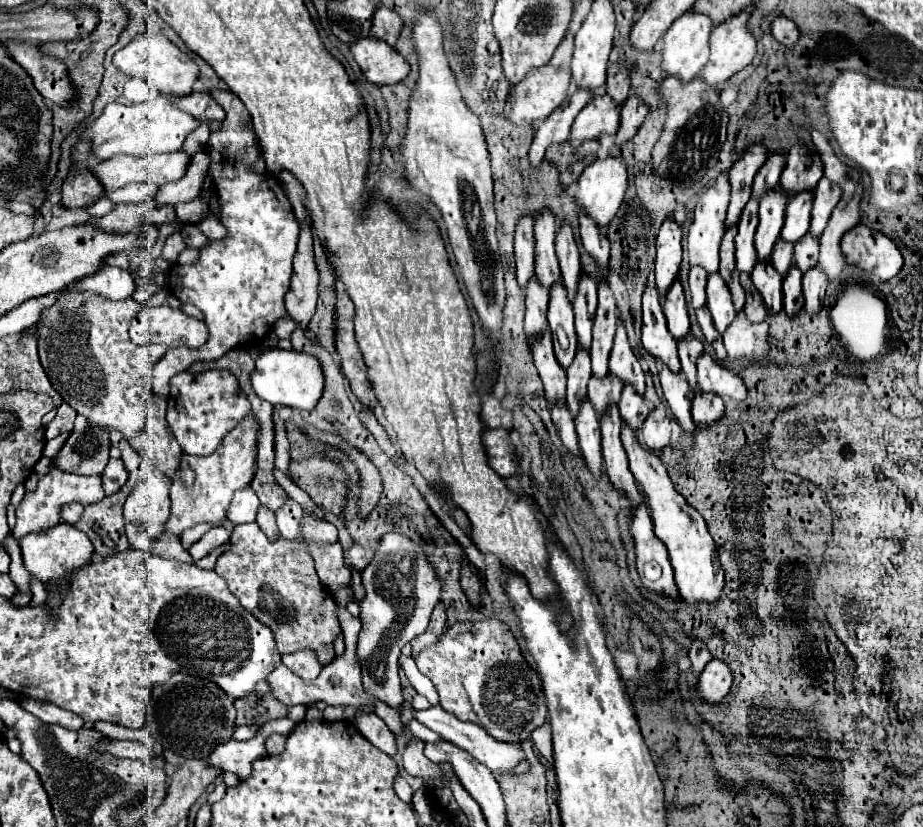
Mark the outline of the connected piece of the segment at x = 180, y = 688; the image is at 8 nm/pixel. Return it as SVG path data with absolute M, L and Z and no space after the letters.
M174 674L166 684L152 688L146 728L148 734L156 738L164 748L172 748L184 758L202 758L218 744L232 738L234 718L234 700L214 682L208 682L200 676Z

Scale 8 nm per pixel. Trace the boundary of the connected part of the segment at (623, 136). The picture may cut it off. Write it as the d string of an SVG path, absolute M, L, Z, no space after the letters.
M628 96L628 100L622 104L622 112L620 112L620 128L616 132L616 140L614 144L620 148L622 144L626 144L628 140L632 140L632 136L638 132L638 126L642 126L644 118L648 114L648 108L644 106L644 102L636 96Z

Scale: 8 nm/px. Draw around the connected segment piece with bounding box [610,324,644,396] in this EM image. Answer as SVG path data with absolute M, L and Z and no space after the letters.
M622 324L616 330L614 348L610 354L610 374L614 374L622 384L634 386L634 390L638 390L638 394L644 396L644 374L638 364L638 358L634 356L628 344L626 330L622 328Z

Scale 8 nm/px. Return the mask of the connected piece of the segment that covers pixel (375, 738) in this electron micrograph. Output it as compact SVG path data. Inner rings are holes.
M364 714L354 720L356 730L378 750L382 750L388 756L394 756L396 744L394 744L394 734L388 730L386 722L382 722L376 714Z

